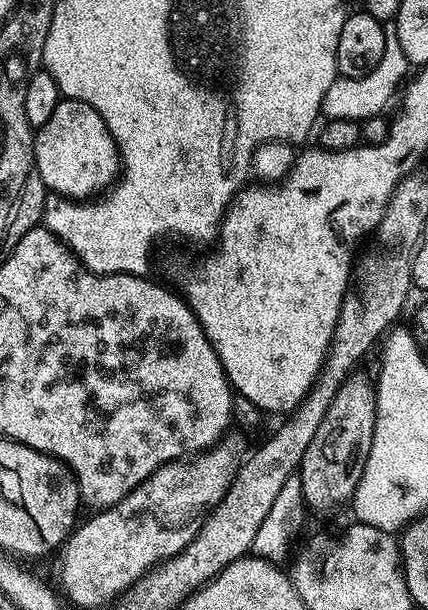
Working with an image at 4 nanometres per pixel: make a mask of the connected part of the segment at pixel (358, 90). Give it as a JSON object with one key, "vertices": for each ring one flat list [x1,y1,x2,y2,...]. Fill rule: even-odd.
{"vertices":[[396,24,385,25,385,46,383,47,383,59,379,59,379,64,371,75,362,77,336,77,327,87,327,95,323,95,321,104,321,117,330,121,347,119,358,123,368,120,369,117,382,116,389,105,389,100,398,96,402,88,401,80,408,78,411,73,411,66,407,55,403,55,403,46,399,43]]}

